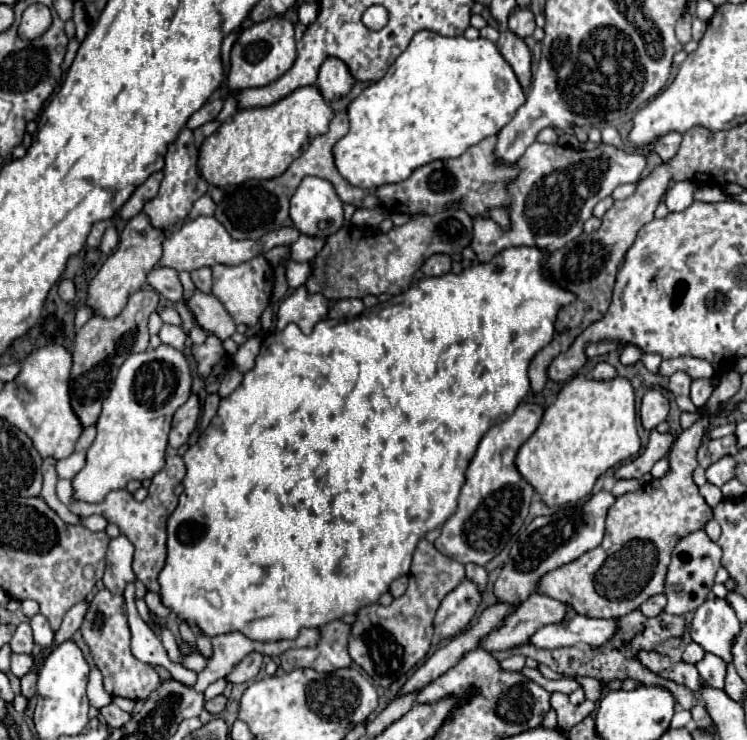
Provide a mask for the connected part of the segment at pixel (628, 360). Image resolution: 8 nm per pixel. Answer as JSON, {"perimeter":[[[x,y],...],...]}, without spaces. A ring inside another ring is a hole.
{"perimeter":[[[625,346],[621,350],[621,364],[623,366],[633,366],[641,360],[641,350],[637,346]]]}

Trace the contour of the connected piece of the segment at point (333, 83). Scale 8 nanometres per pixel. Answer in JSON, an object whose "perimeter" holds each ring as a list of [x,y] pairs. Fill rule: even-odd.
{"perimeter":[[[333,56],[323,62],[319,70],[319,78],[315,82],[315,86],[319,88],[319,92],[323,94],[327,102],[339,100],[341,96],[345,96],[353,84],[355,80],[351,78],[347,66],[339,58],[333,58]]]}

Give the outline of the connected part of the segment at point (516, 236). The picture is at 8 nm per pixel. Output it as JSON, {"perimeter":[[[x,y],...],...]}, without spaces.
{"perimeter":[[[533,142],[511,166],[519,170],[513,180],[505,182],[511,198],[511,228],[503,230],[489,216],[477,216],[473,220],[475,232],[471,248],[475,250],[479,262],[489,262],[499,250],[511,246],[539,246],[547,252],[563,248],[581,234],[585,220],[591,218],[591,210],[599,200],[611,196],[619,184],[639,182],[645,168],[645,156],[629,154],[623,148],[603,142],[595,150],[575,150],[559,144]]]}

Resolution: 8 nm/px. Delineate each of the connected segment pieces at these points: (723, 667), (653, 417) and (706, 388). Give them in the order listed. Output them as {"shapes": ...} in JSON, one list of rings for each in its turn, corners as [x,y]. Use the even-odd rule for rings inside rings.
{"shapes":[[[[705,654],[703,660],[697,662],[697,670],[703,678],[705,684],[715,686],[715,688],[723,688],[725,686],[725,674],[727,674],[727,662],[715,654]]],[[[647,390],[639,408],[643,428],[653,430],[659,422],[667,418],[667,412],[669,412],[669,400],[659,390]]],[[[693,380],[693,384],[691,384],[691,400],[693,400],[693,404],[697,408],[701,408],[709,400],[711,392],[713,392],[713,388],[711,388],[709,380]]]]}

